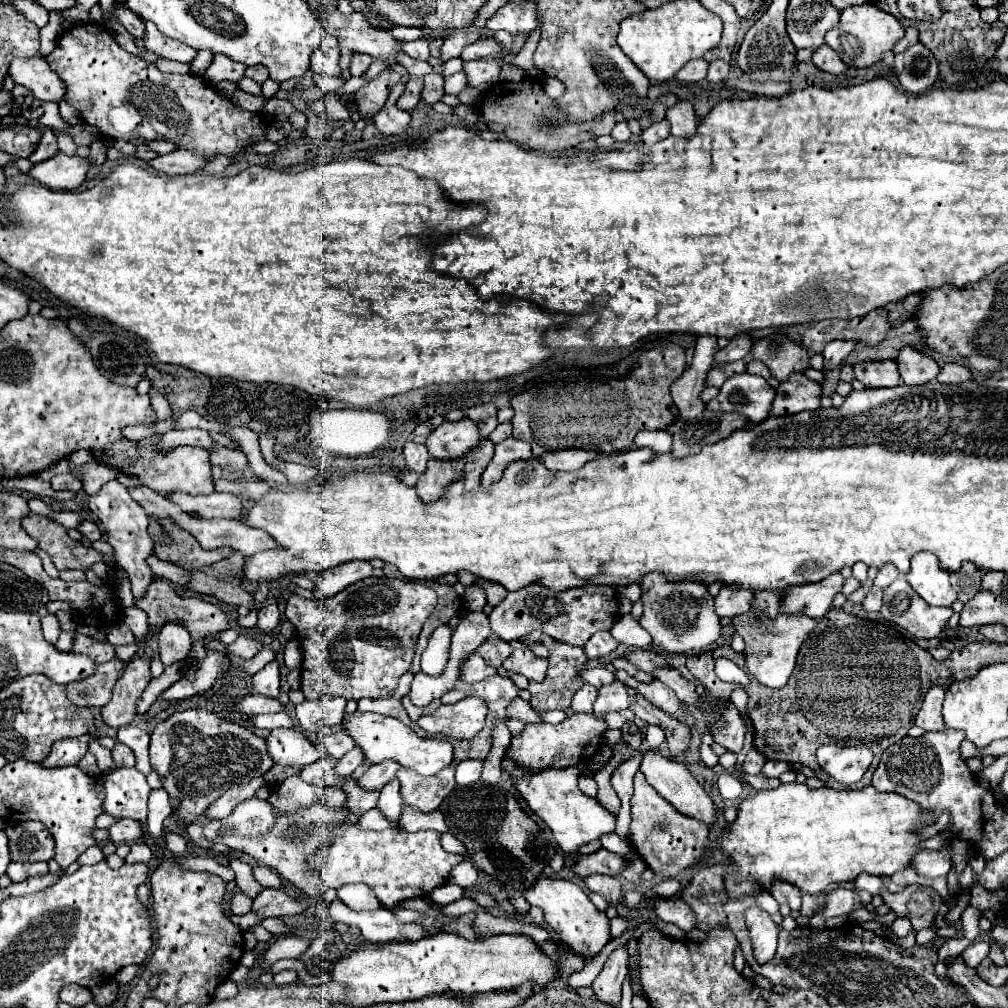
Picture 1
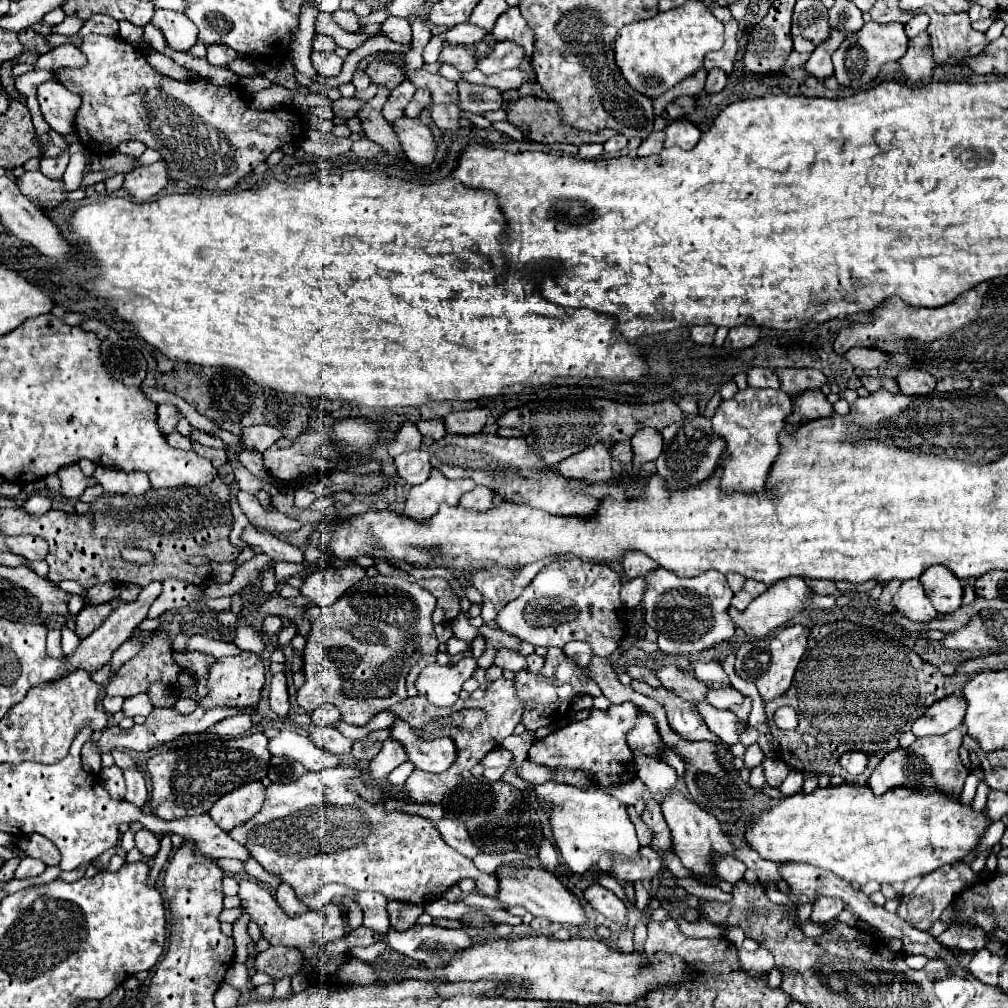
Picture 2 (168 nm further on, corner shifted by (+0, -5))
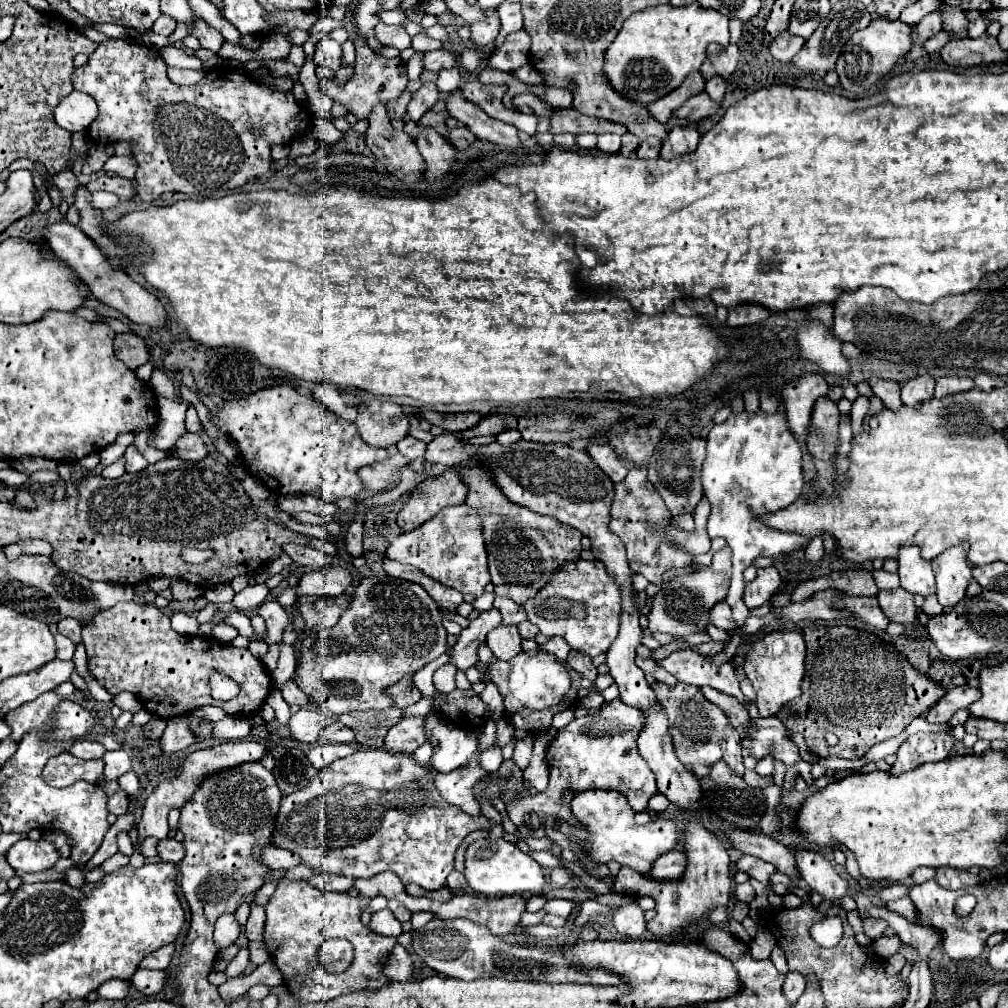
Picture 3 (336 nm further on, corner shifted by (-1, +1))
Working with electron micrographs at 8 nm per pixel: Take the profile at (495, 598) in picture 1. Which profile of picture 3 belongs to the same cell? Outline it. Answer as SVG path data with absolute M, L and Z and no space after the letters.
M490 609L480 613L478 619L470 621L470 625L466 629L462 629L456 645L452 647L452 655L450 661L460 669L466 671L468 667L474 667L478 663L478 645L486 639L488 631L498 627L498 623L502 621L502 615L498 609Z

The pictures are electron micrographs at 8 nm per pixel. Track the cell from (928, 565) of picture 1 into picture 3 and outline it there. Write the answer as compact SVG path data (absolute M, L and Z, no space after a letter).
M968 543L950 547L940 557L932 559L932 569L936 575L936 595L942 607L956 605L972 581L972 567L968 563Z

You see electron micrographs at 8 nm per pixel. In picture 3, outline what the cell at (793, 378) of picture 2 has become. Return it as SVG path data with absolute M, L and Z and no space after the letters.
M802 375L784 389L784 407L788 425L796 435L810 433L810 417L816 399L828 395L828 383L820 375Z

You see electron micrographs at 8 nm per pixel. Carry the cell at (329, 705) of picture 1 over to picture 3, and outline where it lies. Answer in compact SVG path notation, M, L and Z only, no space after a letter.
M300 709L298 713L294 713L290 717L290 737L300 741L300 743L308 743L314 745L320 739L320 731L324 729L324 719L316 713L316 711L308 711L308 709Z

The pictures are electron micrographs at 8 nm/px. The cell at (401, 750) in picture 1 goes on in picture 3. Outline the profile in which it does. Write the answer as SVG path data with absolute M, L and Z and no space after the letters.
M430 713L426 719L426 731L430 735L428 741L434 745L432 767L442 773L466 763L478 747L478 739L472 729L458 727L446 717L434 713Z

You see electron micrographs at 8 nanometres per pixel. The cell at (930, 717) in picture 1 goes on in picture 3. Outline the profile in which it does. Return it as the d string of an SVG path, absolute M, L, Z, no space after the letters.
M952 687L946 691L946 695L926 713L926 721L928 723L946 723L948 719L952 719L952 715L958 709L968 709L976 699L980 699L980 691L976 687Z

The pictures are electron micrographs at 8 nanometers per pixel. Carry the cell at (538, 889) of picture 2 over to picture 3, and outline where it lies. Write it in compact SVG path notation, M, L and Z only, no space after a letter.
M478 839L466 849L464 861L464 877L474 893L482 893L486 897L502 897L502 895L540 895L546 877L544 869L530 857L524 855L514 843L506 839Z

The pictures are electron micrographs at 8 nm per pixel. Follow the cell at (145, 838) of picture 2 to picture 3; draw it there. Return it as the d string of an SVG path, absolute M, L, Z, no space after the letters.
M162 839L158 843L158 855L162 861L172 861L172 863L180 863L184 857L184 845L176 839Z

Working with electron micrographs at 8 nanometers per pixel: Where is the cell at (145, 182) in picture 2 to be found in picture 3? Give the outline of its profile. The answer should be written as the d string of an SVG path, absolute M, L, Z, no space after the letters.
M102 175L102 177L96 177L94 181L90 181L86 185L86 189L90 193L94 193L94 191L108 191L108 193L118 195L122 201L128 201L130 197L134 197L134 181L124 179L124 177Z

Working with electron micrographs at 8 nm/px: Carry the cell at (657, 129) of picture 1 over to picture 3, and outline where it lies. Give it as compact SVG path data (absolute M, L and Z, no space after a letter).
M648 137L640 143L638 151L636 151L636 157L640 159L658 159L658 153L660 153L660 139L656 137Z

